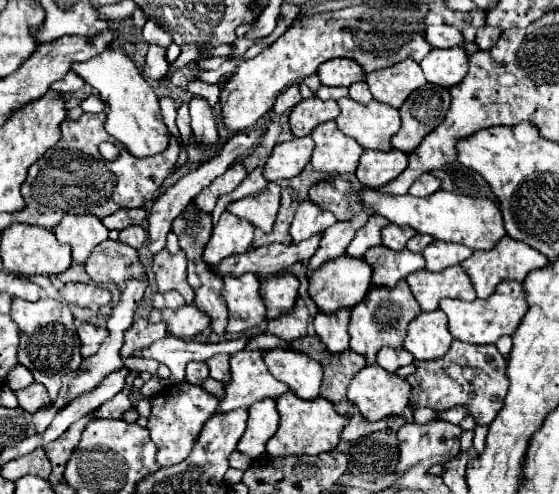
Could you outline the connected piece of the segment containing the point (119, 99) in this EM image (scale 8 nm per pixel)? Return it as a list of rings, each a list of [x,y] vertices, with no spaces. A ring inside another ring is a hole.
[[[111,44],[105,48],[105,52],[101,52],[99,56],[87,62],[73,62],[71,72],[75,72],[79,78],[91,84],[99,92],[99,96],[103,96],[103,100],[111,106],[111,114],[107,114],[105,130],[115,140],[125,144],[125,148],[133,156],[137,158],[155,156],[167,148],[169,136],[167,136],[167,126],[163,124],[159,112],[157,96],[149,86],[149,82],[145,80],[145,76],[141,74],[141,70],[137,68],[135,60],[131,60],[121,48]]]

